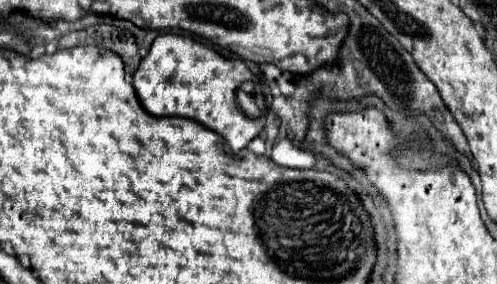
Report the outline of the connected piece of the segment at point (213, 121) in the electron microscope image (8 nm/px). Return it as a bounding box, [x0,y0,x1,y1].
[134,33,270,153]

